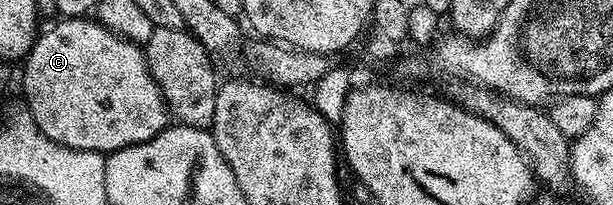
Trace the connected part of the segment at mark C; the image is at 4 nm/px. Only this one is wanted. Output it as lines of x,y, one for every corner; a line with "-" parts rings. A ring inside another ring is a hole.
65,17
45,34
43,31
22,65
24,98
28,101
26,109
43,134
60,146
111,152
142,144
161,134
169,125
168,106
150,72
143,49
115,30
107,30
91,17

